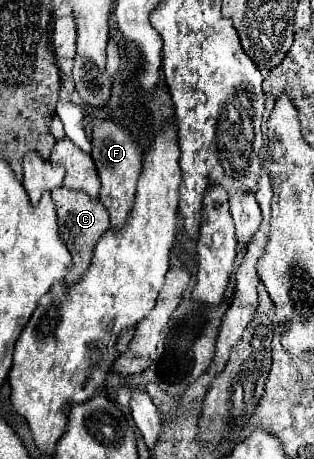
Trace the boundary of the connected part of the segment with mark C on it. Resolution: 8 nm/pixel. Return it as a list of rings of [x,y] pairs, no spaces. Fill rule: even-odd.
[[[56,187],[56,191],[52,191],[52,199],[56,203],[56,211],[60,219],[60,235],[66,241],[66,247],[72,255],[72,267],[68,269],[66,283],[74,285],[80,279],[80,275],[88,269],[98,237],[110,227],[108,211],[98,199],[92,199],[90,195],[84,195],[84,191],[72,191],[68,187]]]

